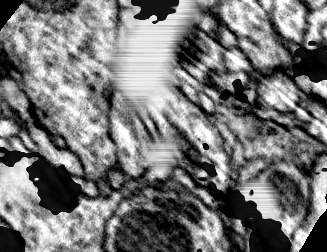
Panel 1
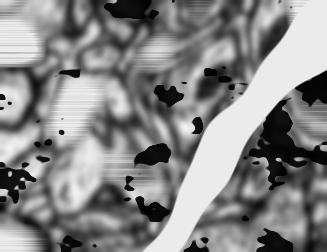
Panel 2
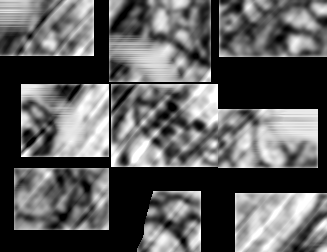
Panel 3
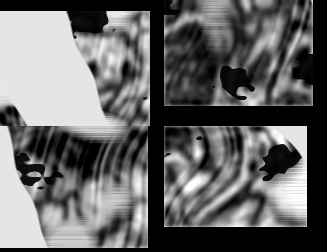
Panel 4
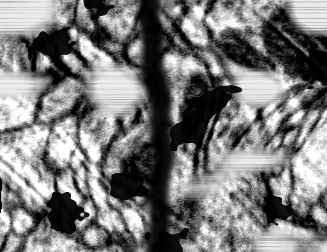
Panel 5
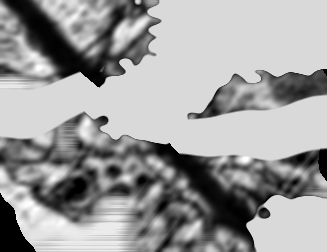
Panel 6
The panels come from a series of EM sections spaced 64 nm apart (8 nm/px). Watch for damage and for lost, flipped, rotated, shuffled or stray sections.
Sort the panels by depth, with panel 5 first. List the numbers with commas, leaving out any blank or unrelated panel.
5, 1, 2, 6, 4, 3

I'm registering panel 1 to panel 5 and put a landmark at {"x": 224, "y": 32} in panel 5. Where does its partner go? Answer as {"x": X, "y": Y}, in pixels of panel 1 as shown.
{"x": 202, "y": 216}

